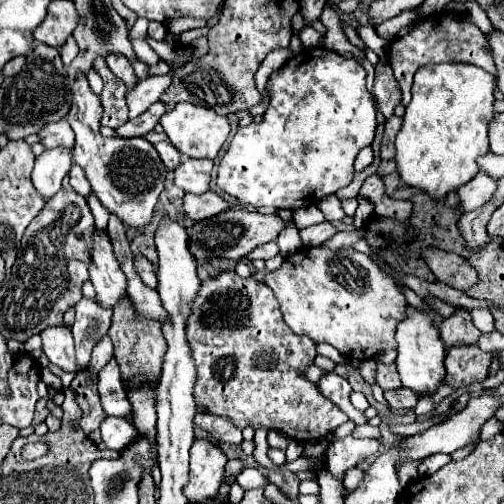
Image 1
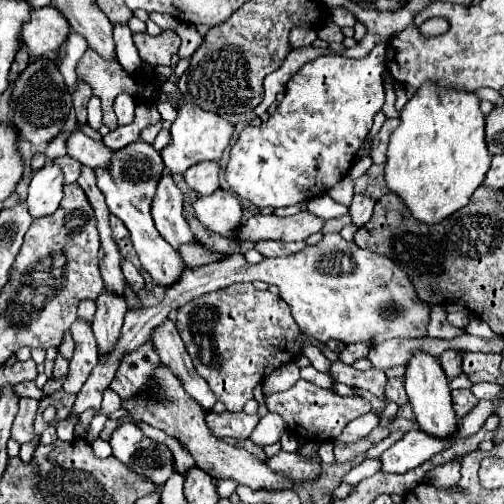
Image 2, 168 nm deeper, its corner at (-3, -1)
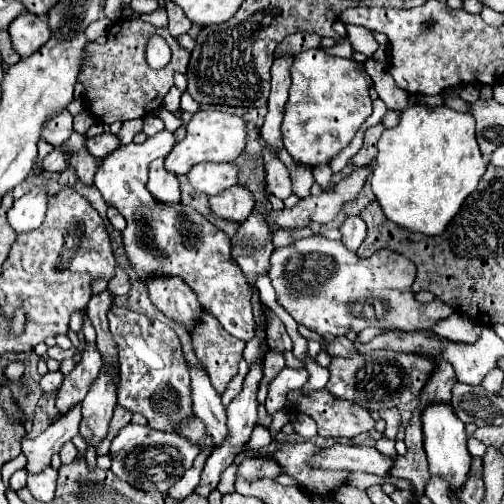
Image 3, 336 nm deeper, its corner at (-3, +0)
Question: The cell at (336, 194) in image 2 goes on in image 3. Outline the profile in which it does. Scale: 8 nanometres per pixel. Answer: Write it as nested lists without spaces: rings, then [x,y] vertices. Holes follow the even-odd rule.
[[[326,163],[316,165],[316,167],[312,169],[312,175],[314,175],[314,181],[322,185],[322,189],[328,189],[328,187],[332,185],[332,183],[330,183],[330,177],[332,177],[332,169],[330,169],[330,165],[326,165]]]

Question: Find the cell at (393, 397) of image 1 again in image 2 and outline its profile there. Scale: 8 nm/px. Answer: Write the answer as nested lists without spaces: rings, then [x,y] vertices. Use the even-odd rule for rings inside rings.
[[[388,380],[388,384],[386,384],[386,396],[388,396],[392,402],[396,402],[398,406],[408,404],[408,396],[406,396],[404,382],[402,382],[402,380]]]

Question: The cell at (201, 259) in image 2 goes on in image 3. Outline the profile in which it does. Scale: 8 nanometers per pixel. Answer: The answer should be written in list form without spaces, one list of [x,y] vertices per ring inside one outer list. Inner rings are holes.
[[[160,131],[148,137],[142,145],[130,143],[112,151],[94,177],[94,185],[104,201],[116,207],[126,219],[122,245],[128,263],[144,283],[150,277],[180,277],[198,297],[202,307],[212,313],[218,323],[234,337],[250,341],[256,321],[252,315],[252,289],[248,287],[240,267],[230,255],[230,239],[222,229],[216,229],[196,209],[178,203],[162,203],[146,189],[148,163],[156,157],[166,157],[176,145],[172,131]]]

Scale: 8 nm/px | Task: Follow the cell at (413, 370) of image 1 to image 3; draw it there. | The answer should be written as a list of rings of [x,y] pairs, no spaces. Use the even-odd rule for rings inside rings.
[[[444,403],[426,407],[422,413],[422,423],[424,423],[424,451],[430,463],[430,475],[438,475],[444,481],[448,481],[448,485],[454,489],[454,499],[458,501],[458,491],[464,487],[472,463],[472,457],[466,449],[468,435],[464,431],[464,423],[454,415],[452,407]]]

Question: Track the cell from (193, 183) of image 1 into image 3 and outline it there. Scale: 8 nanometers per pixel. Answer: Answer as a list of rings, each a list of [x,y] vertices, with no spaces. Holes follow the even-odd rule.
[[[200,163],[188,173],[190,185],[206,195],[218,195],[238,183],[238,167],[234,163]]]

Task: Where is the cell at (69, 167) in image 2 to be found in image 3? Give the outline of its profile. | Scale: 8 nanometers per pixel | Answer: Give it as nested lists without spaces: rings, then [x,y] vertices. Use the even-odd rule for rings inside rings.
[[[54,149],[40,161],[42,171],[64,171],[68,169],[68,163],[64,163],[64,153],[60,149]]]

